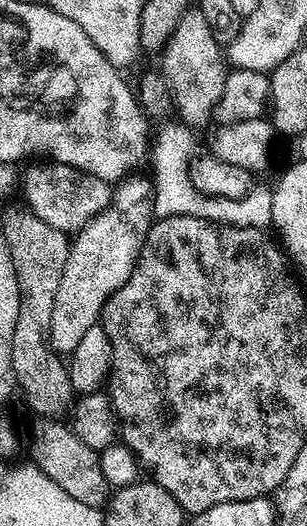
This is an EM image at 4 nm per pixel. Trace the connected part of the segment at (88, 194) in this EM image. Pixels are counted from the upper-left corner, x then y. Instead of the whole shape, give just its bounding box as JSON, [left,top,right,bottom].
[23,159,110,235]

